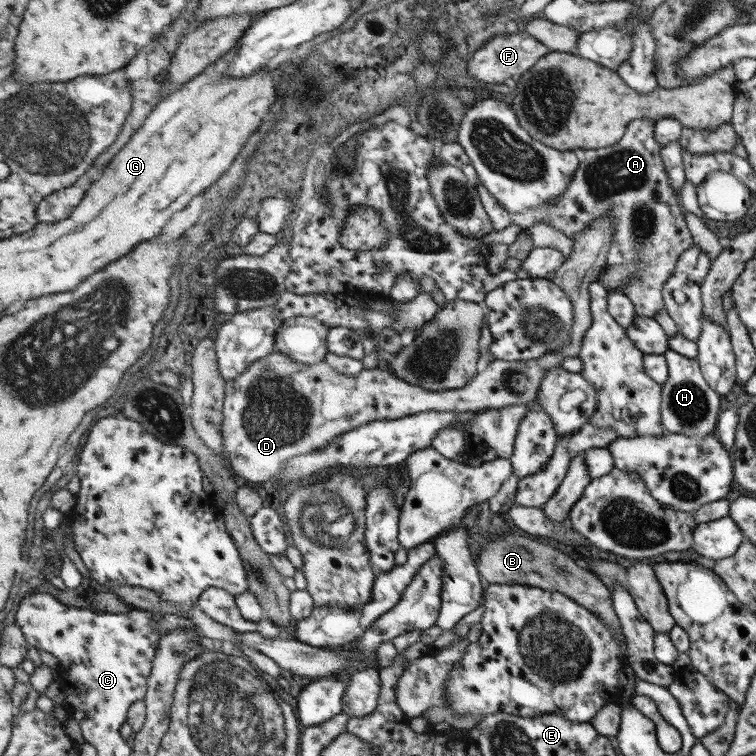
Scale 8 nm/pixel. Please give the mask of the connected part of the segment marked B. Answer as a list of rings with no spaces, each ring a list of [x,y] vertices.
[[[517,528],[505,535],[493,537],[480,553],[478,569],[489,584],[527,584],[543,590],[562,592],[569,598],[588,608],[601,622],[604,622],[614,638],[622,638],[620,624],[612,607],[610,590],[579,560],[573,560],[560,552],[555,543],[539,543],[533,536]]]

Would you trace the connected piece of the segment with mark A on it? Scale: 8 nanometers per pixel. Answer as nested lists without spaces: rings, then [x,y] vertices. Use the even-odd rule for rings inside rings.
[[[635,119],[629,122],[623,138],[614,145],[586,151],[585,161],[575,171],[566,193],[558,201],[536,209],[509,212],[482,180],[478,182],[478,192],[495,230],[505,230],[513,224],[525,230],[537,222],[547,222],[575,241],[596,218],[608,216],[612,222],[612,238],[605,266],[638,260],[640,265],[634,277],[627,279],[626,285],[622,286],[622,293],[632,303],[635,315],[647,318],[653,318],[657,310],[664,309],[661,287],[673,272],[677,257],[693,245],[684,223],[683,209],[669,186],[660,157],[661,146],[654,139],[653,125],[653,120]]]

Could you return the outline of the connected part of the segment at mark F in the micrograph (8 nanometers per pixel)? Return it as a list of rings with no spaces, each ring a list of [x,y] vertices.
[[[521,29],[518,33],[498,35],[488,40],[469,61],[468,71],[478,80],[489,84],[503,84],[509,78],[518,79],[521,77],[550,52],[550,46]]]

